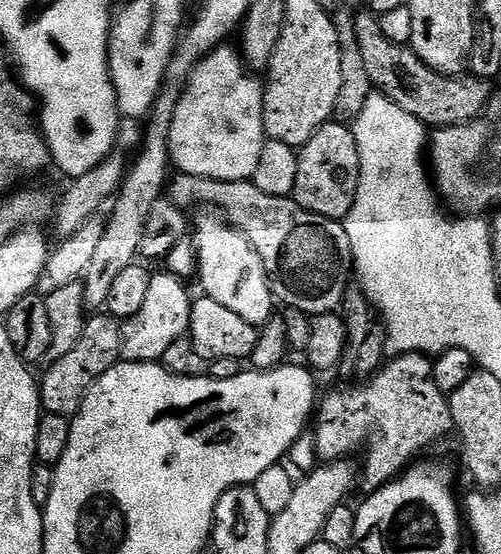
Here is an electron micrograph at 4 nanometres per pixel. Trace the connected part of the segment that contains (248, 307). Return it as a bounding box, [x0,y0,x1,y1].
[193,216,276,327]

